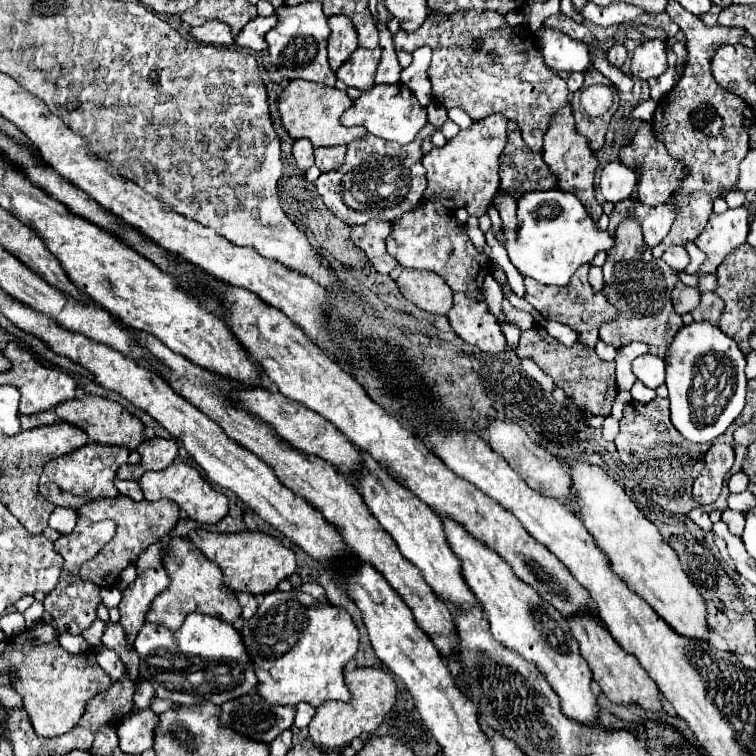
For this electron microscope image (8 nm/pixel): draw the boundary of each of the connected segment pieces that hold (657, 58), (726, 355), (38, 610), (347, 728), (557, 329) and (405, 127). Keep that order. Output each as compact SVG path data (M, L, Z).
M656 38L656 40L646 40L640 42L632 54L630 60L630 70L636 78L648 80L648 78L658 78L668 70L668 54L666 54L666 42Z
M692 322L674 336L672 344L666 352L666 386L670 392L670 418L674 428L690 442L708 444L714 442L726 428L740 416L744 408L744 394L746 394L746 358L736 346L732 338L720 332L718 326L710 322Z
M34 602L32 608L24 614L24 618L26 618L26 626L28 626L28 628L36 626L36 624L42 620L42 602Z
M354 668L344 672L346 686L352 694L350 702L324 702L316 708L316 714L312 722L308 724L308 738L322 748L342 748L344 744L350 744L352 738L360 734L374 732L384 716L390 712L390 708L396 702L396 682L392 674L380 668Z
M546 322L544 324L544 328L548 330L548 334L550 336L554 336L556 340L560 340L562 344L574 344L574 340L578 340L578 334L572 330L572 328L568 328L566 324L560 324L560 322Z
M374 84L364 90L340 118L344 126L364 126L370 134L396 144L412 142L426 122L426 108L422 108L416 96L402 84Z

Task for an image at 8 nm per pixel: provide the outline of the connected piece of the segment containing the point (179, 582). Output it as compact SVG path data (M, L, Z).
M172 538L168 540L162 552L164 552L164 570L170 576L170 588L166 588L154 598L146 614L146 622L162 624L168 630L176 630L184 622L184 616L188 616L190 612L216 616L228 624L232 624L240 616L240 604L236 600L236 594L222 582L220 568L208 562L208 558L202 552L198 552L194 544L190 544L184 538Z

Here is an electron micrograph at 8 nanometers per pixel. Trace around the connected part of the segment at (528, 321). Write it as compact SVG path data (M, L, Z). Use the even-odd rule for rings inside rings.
M504 298L504 302L502 302L502 310L504 310L506 318L508 318L510 322L518 324L522 330L528 330L528 328L532 328L532 324L534 324L534 318L532 318L528 312L522 312L522 310L518 310L518 308L510 306L508 298Z

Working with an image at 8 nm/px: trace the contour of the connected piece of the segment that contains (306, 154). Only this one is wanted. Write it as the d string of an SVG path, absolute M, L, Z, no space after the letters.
M296 140L292 146L292 156L296 160L296 166L300 170L306 170L310 166L314 166L314 154L312 154L312 144L310 140Z

